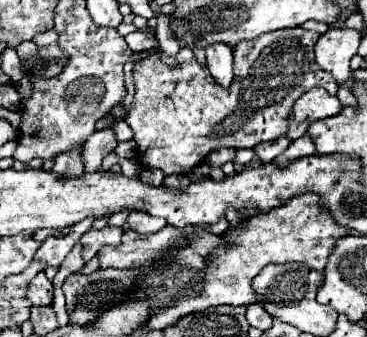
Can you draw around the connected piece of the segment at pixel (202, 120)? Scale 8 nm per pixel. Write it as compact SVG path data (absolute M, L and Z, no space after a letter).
M294 27L286 31L272 31L270 35L260 35L258 39L238 43L234 47L234 83L228 89L220 87L210 71L196 59L170 67L162 63L160 55L154 53L148 59L138 61L134 65L136 95L125 121L134 131L140 161L146 167L162 169L164 175L186 175L192 171L194 165L202 163L208 153L218 147L256 147L260 143L286 135L292 103L298 99L298 95L302 95L302 91L308 91L312 87L322 87L330 95L336 95L338 91L336 79L330 73L322 71L314 59L314 45L318 37L320 35L316 31Z

